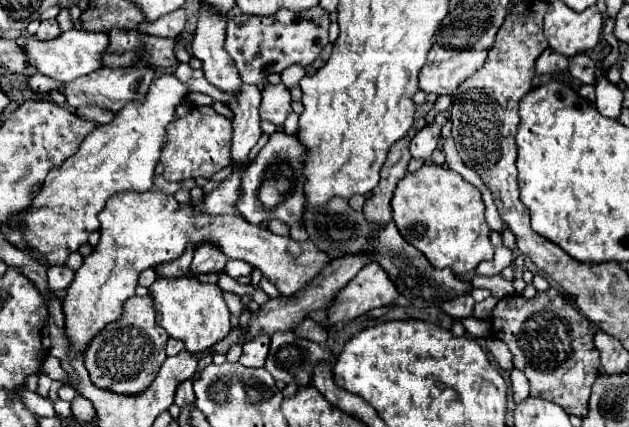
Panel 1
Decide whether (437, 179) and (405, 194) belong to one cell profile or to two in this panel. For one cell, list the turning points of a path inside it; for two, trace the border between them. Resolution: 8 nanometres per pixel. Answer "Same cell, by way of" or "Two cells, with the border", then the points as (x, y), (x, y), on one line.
Same cell, by way of (417, 180)

